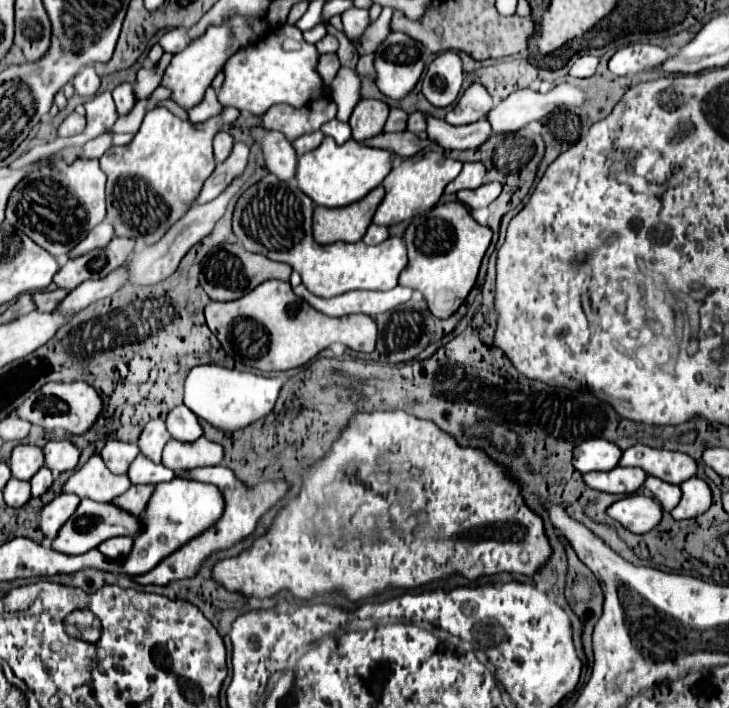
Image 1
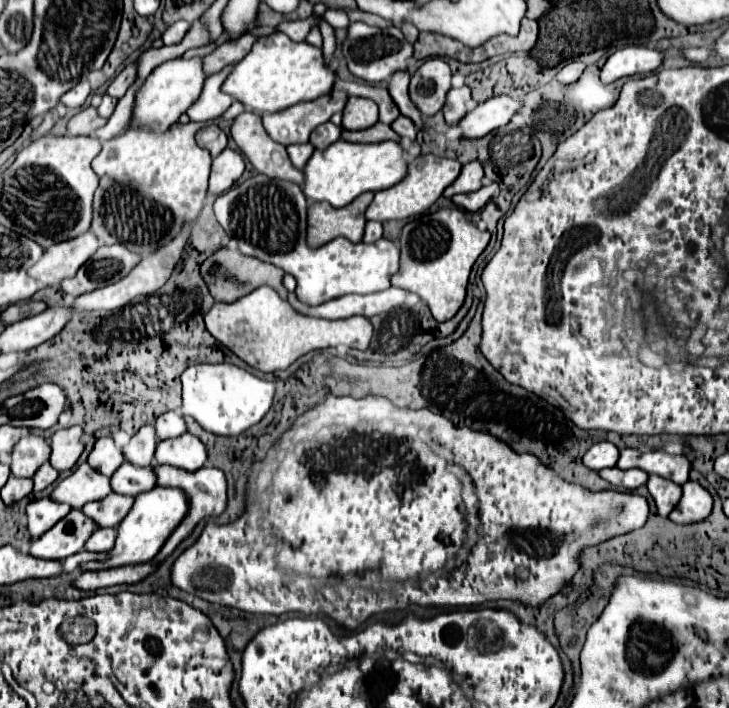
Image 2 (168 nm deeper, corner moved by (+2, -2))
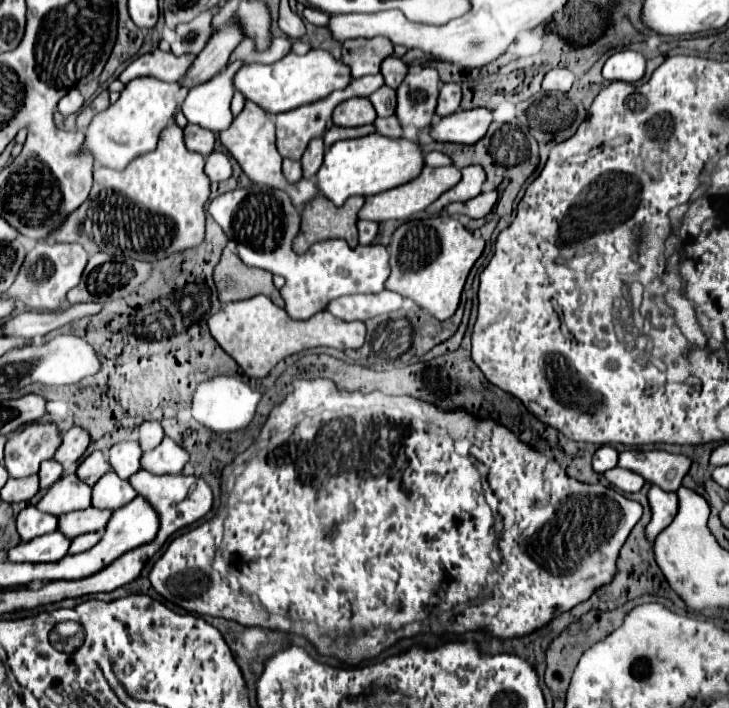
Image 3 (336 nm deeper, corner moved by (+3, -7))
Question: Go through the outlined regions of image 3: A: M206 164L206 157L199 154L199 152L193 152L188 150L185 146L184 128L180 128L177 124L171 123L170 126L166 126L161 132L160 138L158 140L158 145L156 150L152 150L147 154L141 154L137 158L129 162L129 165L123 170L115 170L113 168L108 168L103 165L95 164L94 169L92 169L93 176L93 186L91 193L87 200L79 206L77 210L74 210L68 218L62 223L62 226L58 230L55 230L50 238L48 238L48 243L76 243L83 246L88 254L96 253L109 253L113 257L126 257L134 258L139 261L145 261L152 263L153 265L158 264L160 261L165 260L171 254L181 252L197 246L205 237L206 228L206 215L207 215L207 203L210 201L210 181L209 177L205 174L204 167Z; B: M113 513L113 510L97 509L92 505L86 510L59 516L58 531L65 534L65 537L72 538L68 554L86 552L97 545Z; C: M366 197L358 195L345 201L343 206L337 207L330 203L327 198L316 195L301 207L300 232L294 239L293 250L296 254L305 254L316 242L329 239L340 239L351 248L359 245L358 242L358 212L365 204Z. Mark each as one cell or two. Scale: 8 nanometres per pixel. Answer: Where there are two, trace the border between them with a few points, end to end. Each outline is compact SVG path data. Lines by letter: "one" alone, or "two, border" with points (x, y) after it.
A: one
B: two, border (101, 533), (90, 531), (81, 533), (72, 539)
C: one

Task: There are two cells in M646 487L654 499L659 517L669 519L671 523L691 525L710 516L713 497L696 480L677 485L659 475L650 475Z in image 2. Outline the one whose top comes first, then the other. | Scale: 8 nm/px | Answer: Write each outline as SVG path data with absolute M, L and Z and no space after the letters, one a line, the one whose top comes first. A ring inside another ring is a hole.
M650 475L646 487L654 499L659 517L664 518L667 518L678 505L683 493L681 485L659 477L659 475Z
M689 480L681 485L682 495L678 505L668 515L671 523L691 525L705 521L712 511L713 497L710 492L702 487L696 480Z

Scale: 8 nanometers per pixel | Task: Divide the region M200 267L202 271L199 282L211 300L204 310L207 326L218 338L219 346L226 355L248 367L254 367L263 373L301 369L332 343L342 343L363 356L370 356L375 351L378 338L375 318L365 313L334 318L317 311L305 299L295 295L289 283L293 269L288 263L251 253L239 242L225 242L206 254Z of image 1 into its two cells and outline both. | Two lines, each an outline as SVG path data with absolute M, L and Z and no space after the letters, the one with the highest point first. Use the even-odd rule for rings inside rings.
M225 242L214 247L200 263L199 282L211 301L227 302L244 297L255 287L269 280L289 282L293 269L288 263L273 261L265 255L247 251L239 242Z
M264 281L235 301L211 301L204 314L208 328L226 355L263 373L301 369L332 343L342 343L363 356L370 356L377 345L375 318L365 313L329 317L295 295L286 281Z

